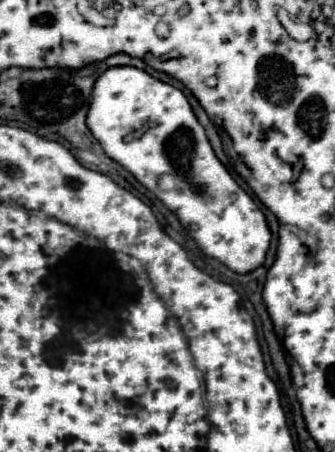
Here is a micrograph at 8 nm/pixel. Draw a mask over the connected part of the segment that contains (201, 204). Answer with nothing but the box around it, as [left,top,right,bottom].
[87,68,271,274]

